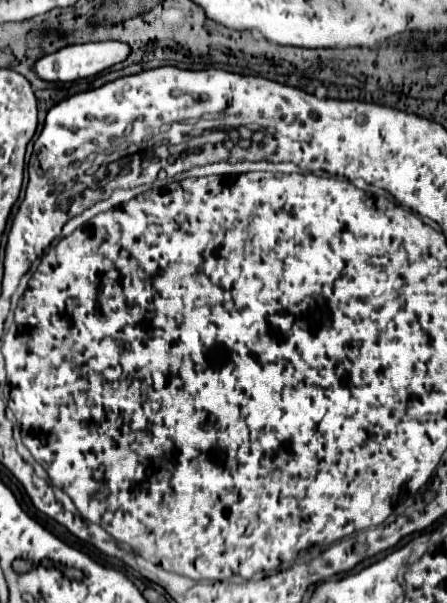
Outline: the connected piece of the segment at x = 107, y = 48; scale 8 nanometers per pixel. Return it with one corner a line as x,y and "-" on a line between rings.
121,41
65,45
35,63
35,73
45,81
75,81
97,75
129,57
131,47

